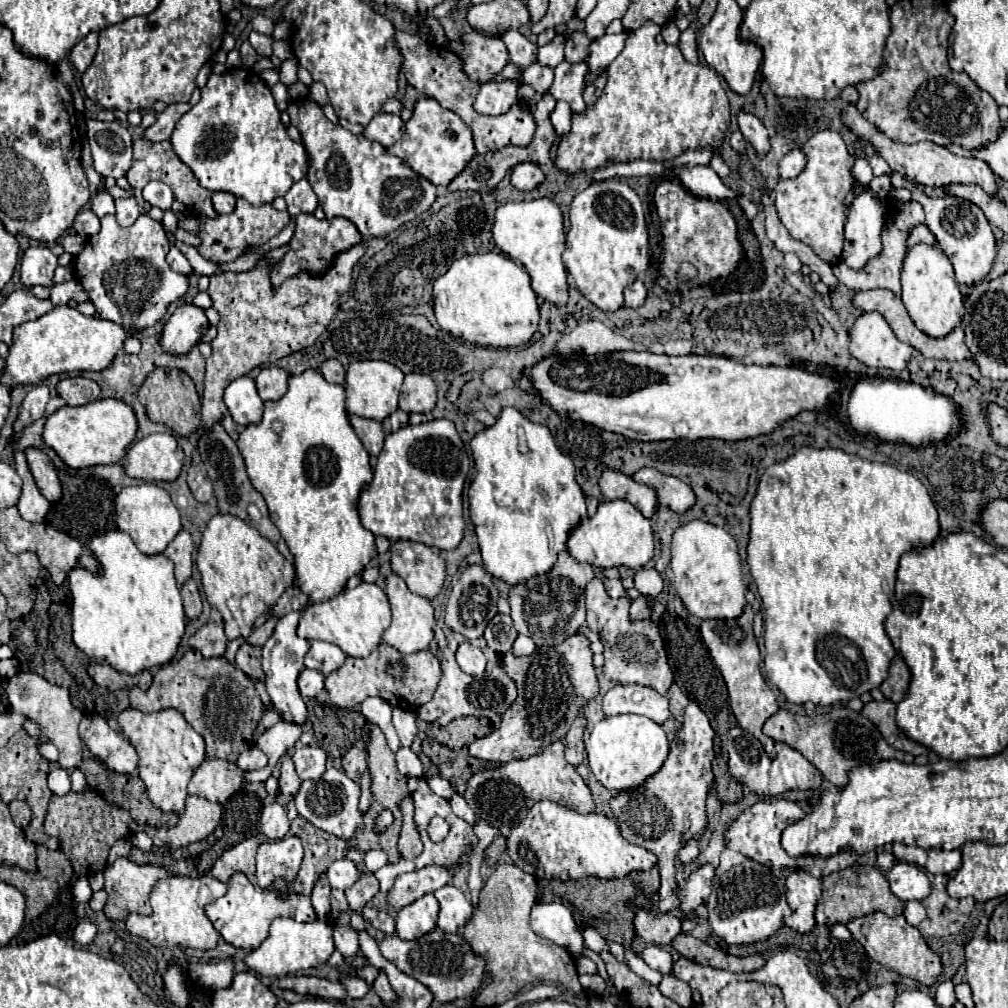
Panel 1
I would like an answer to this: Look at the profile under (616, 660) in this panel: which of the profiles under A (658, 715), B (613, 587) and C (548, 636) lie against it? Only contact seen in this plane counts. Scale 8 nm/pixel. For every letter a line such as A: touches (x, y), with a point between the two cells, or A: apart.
A: touches (641, 684)
B: touches (609, 594)
C: touches (584, 603)

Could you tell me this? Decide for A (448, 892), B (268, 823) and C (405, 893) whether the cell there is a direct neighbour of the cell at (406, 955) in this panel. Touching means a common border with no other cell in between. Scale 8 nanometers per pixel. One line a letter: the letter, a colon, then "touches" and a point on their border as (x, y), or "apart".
A: touches (445, 931)
B: apart
C: apart

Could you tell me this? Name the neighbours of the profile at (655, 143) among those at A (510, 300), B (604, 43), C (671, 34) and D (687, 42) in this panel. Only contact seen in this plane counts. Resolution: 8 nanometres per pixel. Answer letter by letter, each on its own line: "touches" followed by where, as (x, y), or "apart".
A: apart
B: touches (618, 54)
C: touches (669, 44)
D: touches (684, 56)

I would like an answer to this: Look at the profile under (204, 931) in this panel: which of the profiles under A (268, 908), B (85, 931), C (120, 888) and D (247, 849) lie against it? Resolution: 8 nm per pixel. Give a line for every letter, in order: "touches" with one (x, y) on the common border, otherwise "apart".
A: touches (207, 916)
B: apart
C: touches (148, 901)
D: touches (216, 878)

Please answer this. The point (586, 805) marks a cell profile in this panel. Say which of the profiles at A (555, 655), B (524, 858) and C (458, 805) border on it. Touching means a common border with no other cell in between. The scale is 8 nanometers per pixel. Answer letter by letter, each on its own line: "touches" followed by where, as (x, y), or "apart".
A: touches (533, 754)
B: touches (555, 802)
C: touches (469, 806)

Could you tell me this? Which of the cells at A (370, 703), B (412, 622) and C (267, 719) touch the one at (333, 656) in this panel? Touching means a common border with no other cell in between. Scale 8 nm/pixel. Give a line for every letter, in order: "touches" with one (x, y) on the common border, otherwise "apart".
A: apart
B: apart
C: apart

